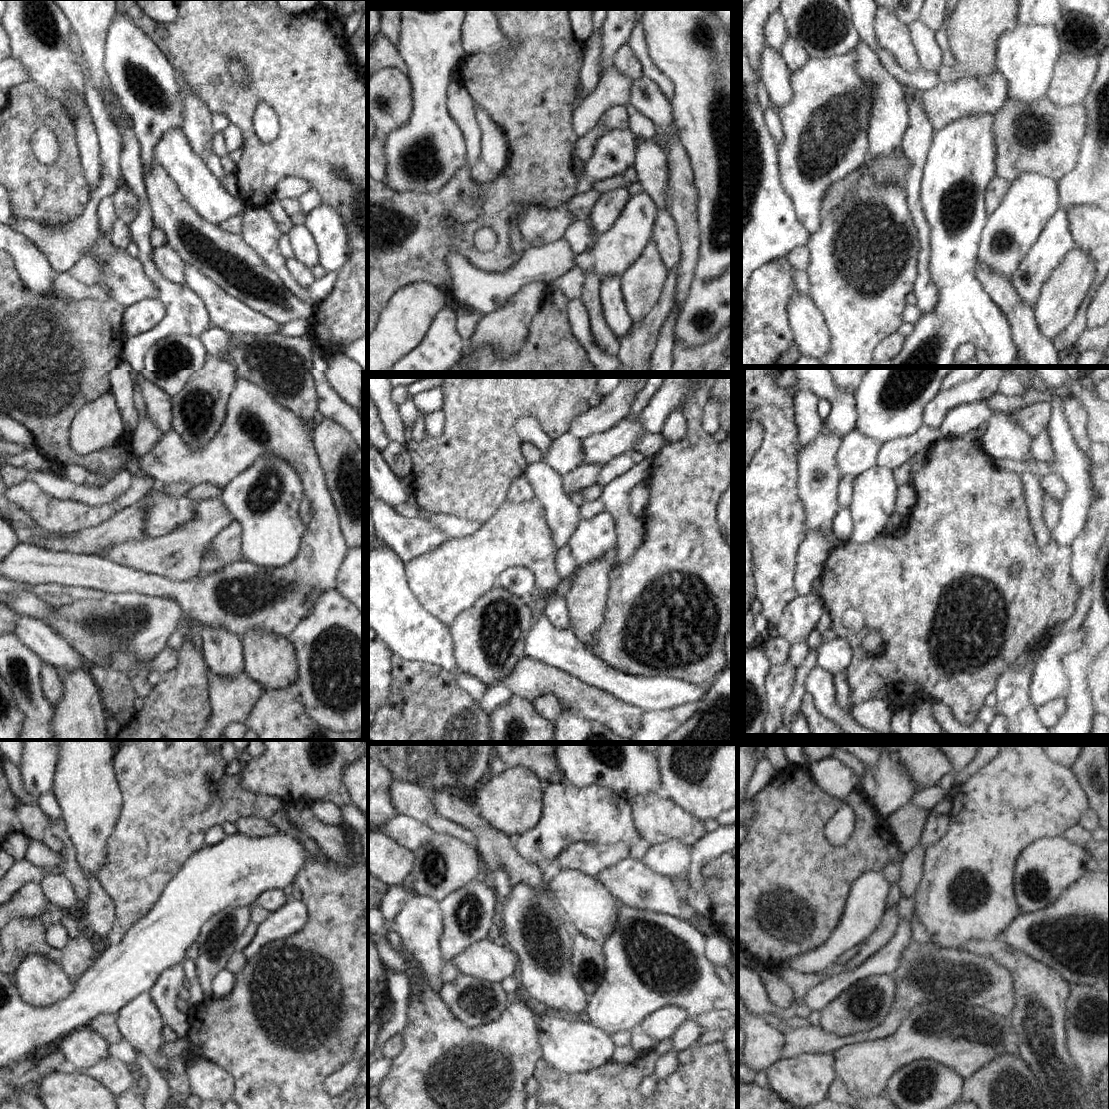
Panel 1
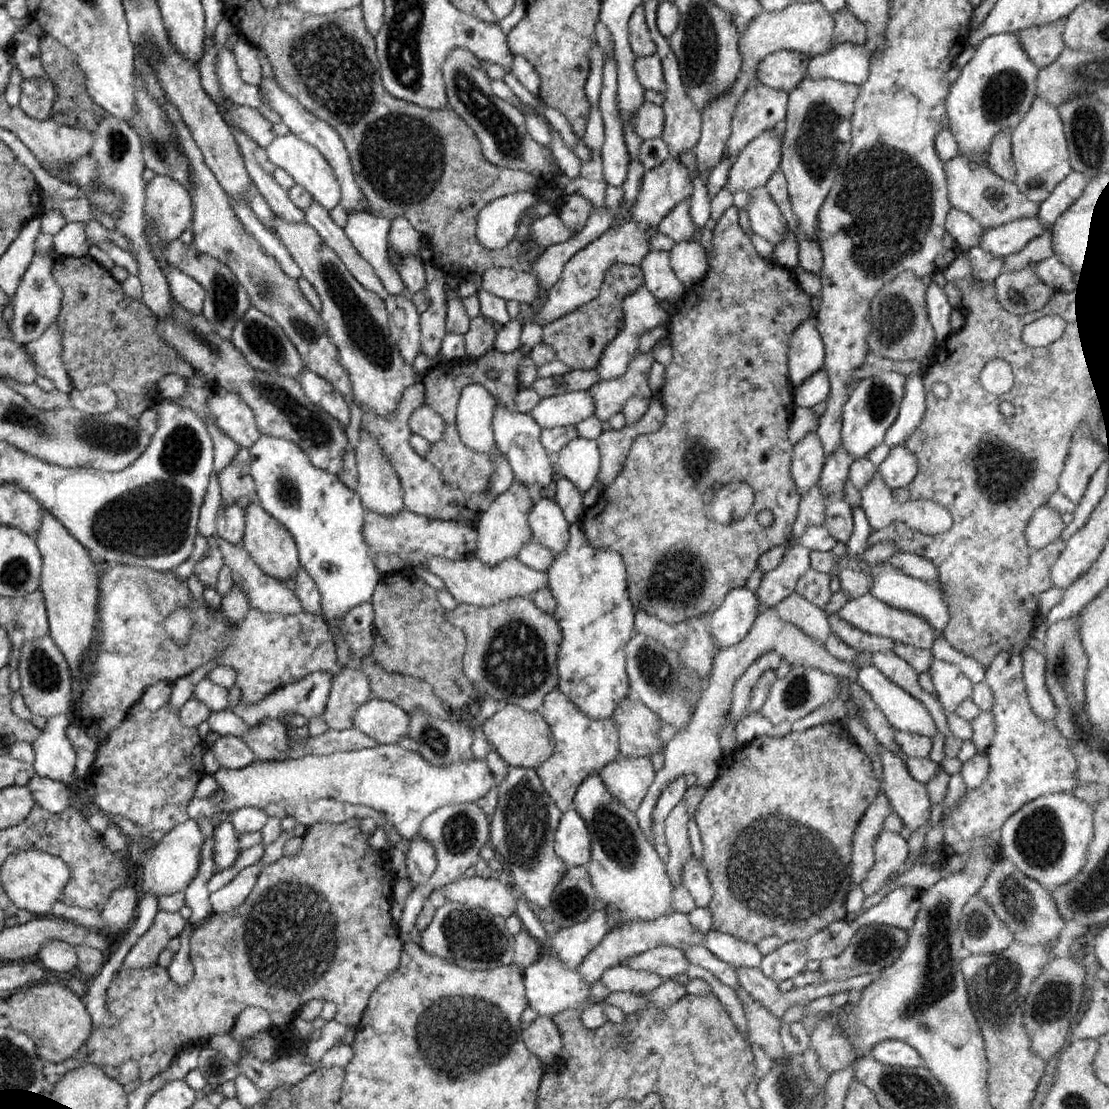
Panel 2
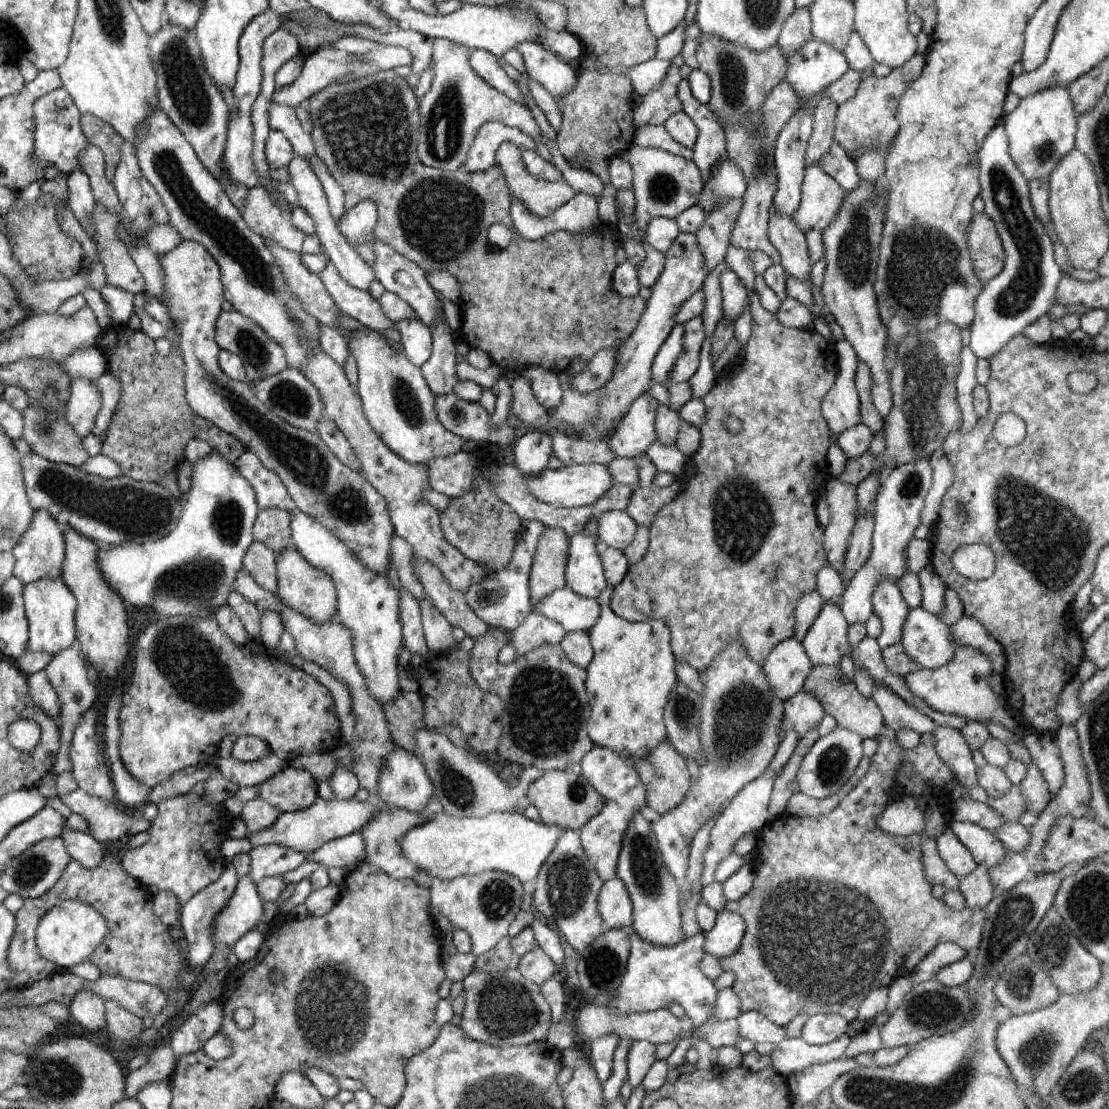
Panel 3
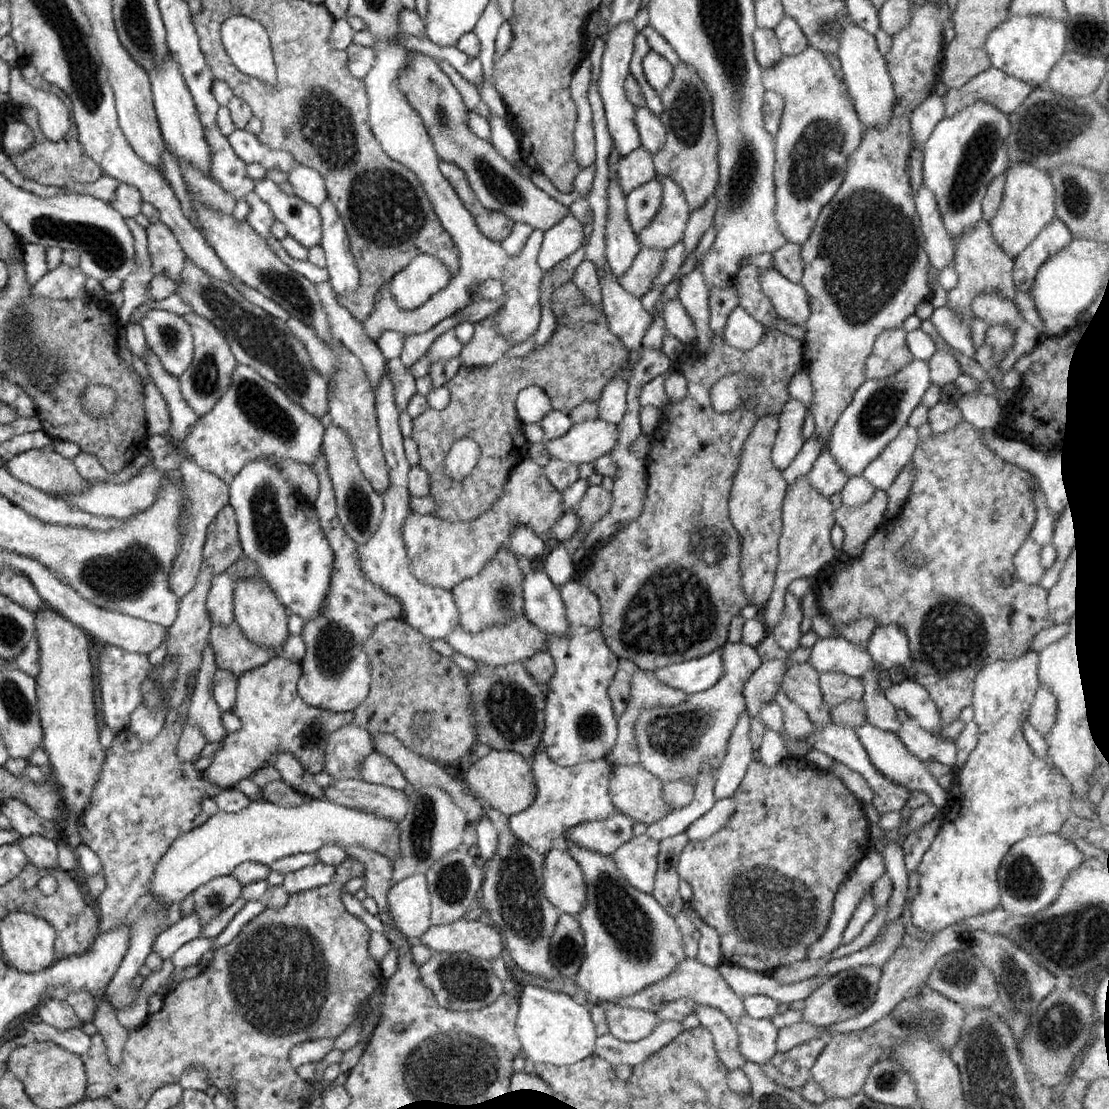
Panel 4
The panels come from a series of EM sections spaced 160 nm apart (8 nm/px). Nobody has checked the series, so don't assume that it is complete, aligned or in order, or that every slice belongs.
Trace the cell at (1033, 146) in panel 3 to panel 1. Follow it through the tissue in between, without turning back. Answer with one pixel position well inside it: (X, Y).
(892, 400)

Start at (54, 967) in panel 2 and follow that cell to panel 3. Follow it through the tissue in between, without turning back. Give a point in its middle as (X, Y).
(88, 1009)

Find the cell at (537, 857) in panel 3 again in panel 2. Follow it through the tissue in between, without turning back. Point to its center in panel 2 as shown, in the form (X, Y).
(404, 786)

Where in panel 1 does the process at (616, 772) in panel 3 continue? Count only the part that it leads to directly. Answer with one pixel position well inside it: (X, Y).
(570, 816)

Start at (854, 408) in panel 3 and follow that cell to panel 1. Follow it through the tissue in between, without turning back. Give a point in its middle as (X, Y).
(805, 403)

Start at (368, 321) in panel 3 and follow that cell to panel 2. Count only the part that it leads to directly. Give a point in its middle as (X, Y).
(278, 200)

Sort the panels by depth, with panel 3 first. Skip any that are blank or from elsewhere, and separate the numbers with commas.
3, 2, 4, 1

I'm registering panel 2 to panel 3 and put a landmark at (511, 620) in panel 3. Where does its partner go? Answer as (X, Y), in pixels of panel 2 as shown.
(467, 549)

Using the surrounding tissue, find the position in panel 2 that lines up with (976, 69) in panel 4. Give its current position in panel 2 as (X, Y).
(997, 31)

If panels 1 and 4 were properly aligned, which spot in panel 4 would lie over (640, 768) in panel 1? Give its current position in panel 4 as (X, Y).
(630, 756)

